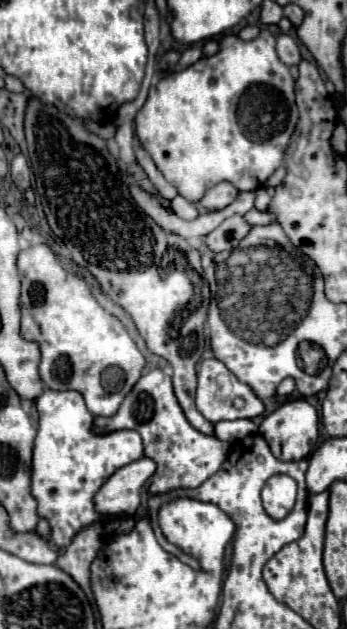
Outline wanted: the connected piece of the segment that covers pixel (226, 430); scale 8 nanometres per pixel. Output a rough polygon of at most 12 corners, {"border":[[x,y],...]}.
{"border":[[252,420],[218,422],[214,436],[234,442],[256,432]]}

